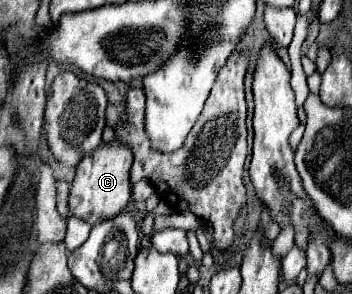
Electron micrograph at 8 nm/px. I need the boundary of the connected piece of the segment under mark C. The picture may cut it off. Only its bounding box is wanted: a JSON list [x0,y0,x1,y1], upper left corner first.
[68,143,132,225]

